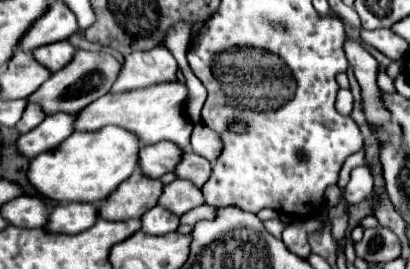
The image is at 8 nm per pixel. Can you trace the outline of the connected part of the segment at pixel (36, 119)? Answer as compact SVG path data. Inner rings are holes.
M26 106L20 122L16 124L16 130L18 130L18 134L26 134L32 128L36 128L42 120L44 120L44 116L42 116L42 110L38 110L38 106Z

